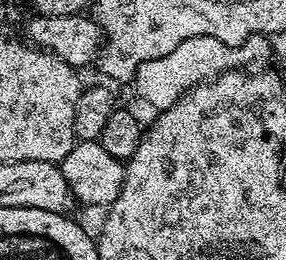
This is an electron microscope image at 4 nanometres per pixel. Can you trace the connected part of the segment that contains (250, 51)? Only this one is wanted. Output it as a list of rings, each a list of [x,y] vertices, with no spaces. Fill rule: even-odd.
[[[195,36],[191,40],[183,40],[175,52],[167,52],[167,56],[159,56],[159,60],[147,60],[139,64],[135,87],[141,93],[145,102],[154,106],[154,111],[160,112],[171,108],[188,90],[200,86],[203,82],[211,82],[228,70],[248,67],[257,57],[265,58],[269,54],[270,39],[258,37],[255,44],[244,46],[228,46],[223,40],[215,40],[215,36]],[[257,45],[257,46],[253,46]]]

